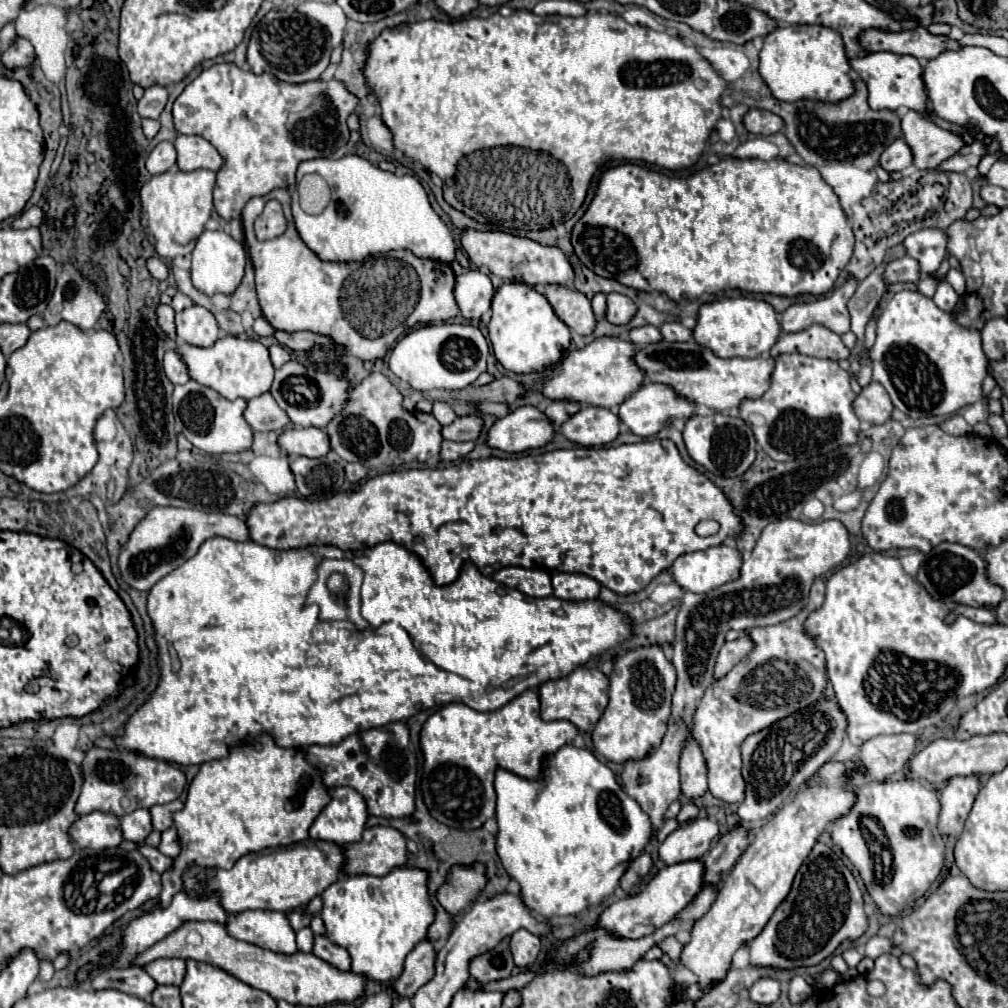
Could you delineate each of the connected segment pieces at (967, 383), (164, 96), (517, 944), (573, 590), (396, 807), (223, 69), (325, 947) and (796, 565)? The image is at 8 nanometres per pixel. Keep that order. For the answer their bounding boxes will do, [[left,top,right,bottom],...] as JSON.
[[870,290,988,418],[138,86,168,120],[512,930,542,968],[552,572,600,602],[306,722,416,818],[172,64,358,218],[314,936,352,972],[672,518,850,728]]

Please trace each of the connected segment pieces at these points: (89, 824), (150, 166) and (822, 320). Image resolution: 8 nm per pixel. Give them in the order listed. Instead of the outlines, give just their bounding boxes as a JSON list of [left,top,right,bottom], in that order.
[[70,812,124,850],[146,142,178,174],[780,278,858,334]]

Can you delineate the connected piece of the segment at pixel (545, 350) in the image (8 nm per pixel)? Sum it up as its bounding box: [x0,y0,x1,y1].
[488,282,570,374]

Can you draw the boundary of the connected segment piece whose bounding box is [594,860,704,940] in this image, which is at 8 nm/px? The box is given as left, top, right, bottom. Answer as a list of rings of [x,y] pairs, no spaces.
[[[692,860],[692,862],[680,862],[680,864],[666,866],[644,886],[644,890],[640,890],[640,894],[624,896],[620,900],[612,902],[598,916],[594,928],[602,928],[616,938],[628,938],[628,940],[644,938],[644,936],[652,934],[656,928],[662,928],[664,924],[668,924],[676,914],[680,914],[690,904],[690,900],[702,888],[702,876],[704,876],[702,860]]]

